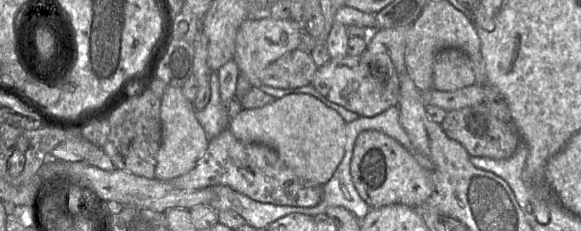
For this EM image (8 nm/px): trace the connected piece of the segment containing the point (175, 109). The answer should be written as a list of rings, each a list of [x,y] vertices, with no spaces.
[[[167,86],[160,105],[161,145],[157,153],[155,178],[170,180],[192,170],[208,149],[209,141],[199,124],[193,102],[185,98],[181,87]]]

